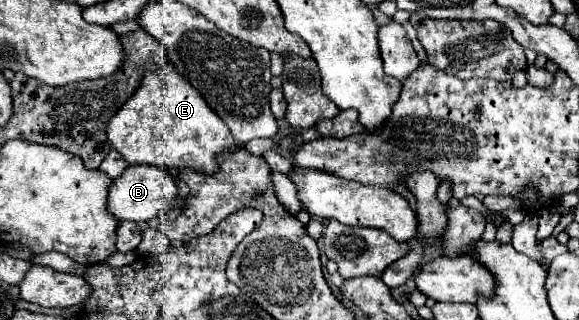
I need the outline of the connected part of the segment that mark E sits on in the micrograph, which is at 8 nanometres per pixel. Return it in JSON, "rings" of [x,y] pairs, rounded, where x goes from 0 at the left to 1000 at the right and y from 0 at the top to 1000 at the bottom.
{"rings":[[[287,194],[273,219],[256,219],[238,269],[238,281],[225,300],[218,331],[190,369],[183,394],[183,419],[190,450],[214,488],[221,513],[263,513],[273,525],[335,525],[342,538],[373,538],[373,488],[404,463],[415,463],[418,450],[404,444],[397,406],[390,406],[387,381],[373,369],[373,356],[356,331],[356,313],[342,281],[321,256],[304,219],[297,194]]]}

